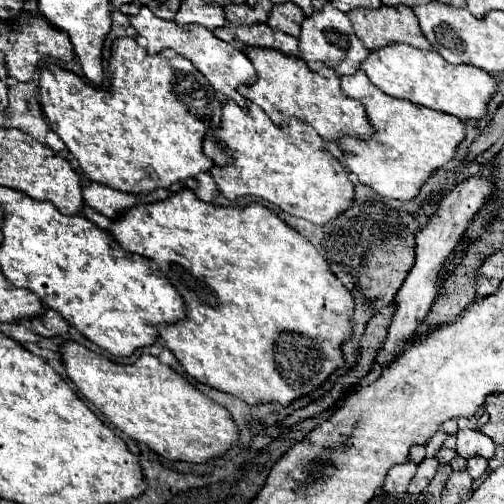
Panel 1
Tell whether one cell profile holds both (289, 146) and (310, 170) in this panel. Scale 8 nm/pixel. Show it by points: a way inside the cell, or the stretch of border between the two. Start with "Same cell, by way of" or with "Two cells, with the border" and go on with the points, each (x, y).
Same cell, by way of (302, 159)

